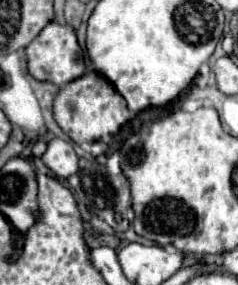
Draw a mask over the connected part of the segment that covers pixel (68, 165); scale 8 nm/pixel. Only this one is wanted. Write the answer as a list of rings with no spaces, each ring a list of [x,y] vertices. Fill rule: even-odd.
[[[54,138],[48,142],[48,150],[42,156],[42,162],[56,174],[56,178],[66,180],[78,170],[78,156],[68,140]]]

